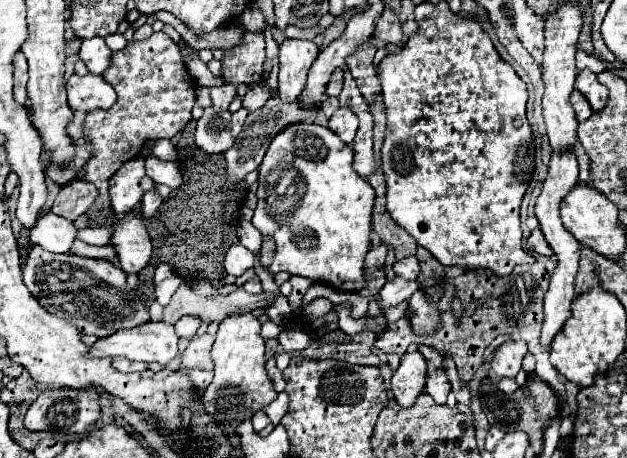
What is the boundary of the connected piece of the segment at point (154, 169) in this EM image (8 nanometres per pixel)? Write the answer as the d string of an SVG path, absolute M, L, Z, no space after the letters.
M149 155L145 159L145 169L155 183L165 183L171 189L177 189L181 185L181 171L175 161L161 161L155 155Z

